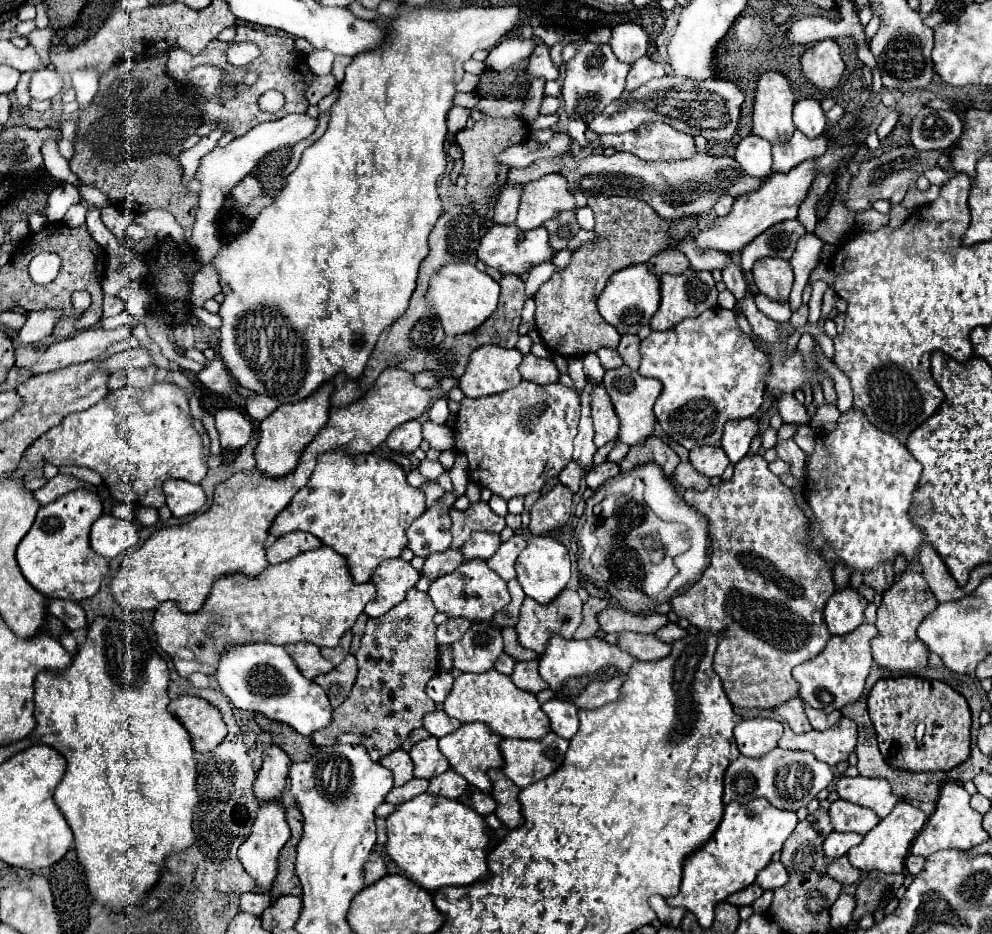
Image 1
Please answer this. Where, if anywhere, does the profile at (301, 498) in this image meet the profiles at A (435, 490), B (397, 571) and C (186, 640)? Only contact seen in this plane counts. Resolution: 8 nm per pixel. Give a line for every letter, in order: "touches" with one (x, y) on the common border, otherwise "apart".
A: touches (424, 495)
B: touches (381, 562)
C: touches (347, 564)

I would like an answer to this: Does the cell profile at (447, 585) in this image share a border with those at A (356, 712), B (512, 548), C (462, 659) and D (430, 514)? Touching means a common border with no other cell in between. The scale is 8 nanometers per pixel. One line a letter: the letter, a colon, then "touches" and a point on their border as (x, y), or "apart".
A: touches (432, 600)
B: touches (495, 572)
C: touches (483, 621)
D: apart

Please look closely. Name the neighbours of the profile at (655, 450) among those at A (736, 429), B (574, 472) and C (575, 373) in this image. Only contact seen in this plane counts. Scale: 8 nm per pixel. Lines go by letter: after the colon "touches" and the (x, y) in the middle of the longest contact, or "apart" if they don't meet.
A: apart
B: apart
C: apart

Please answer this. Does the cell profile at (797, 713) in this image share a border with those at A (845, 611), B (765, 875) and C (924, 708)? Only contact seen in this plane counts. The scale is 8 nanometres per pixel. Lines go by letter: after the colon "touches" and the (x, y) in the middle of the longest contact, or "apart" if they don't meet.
A: apart
B: apart
C: apart

